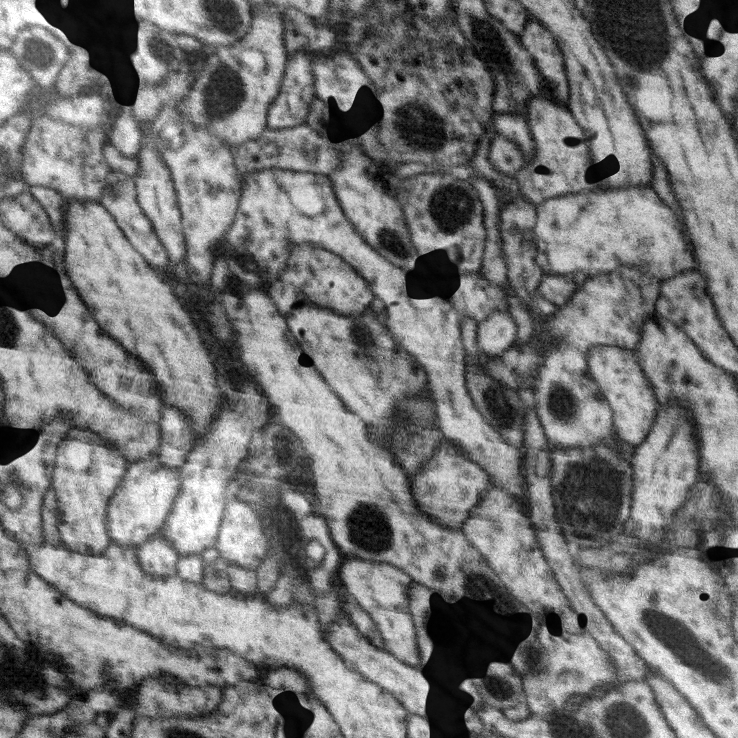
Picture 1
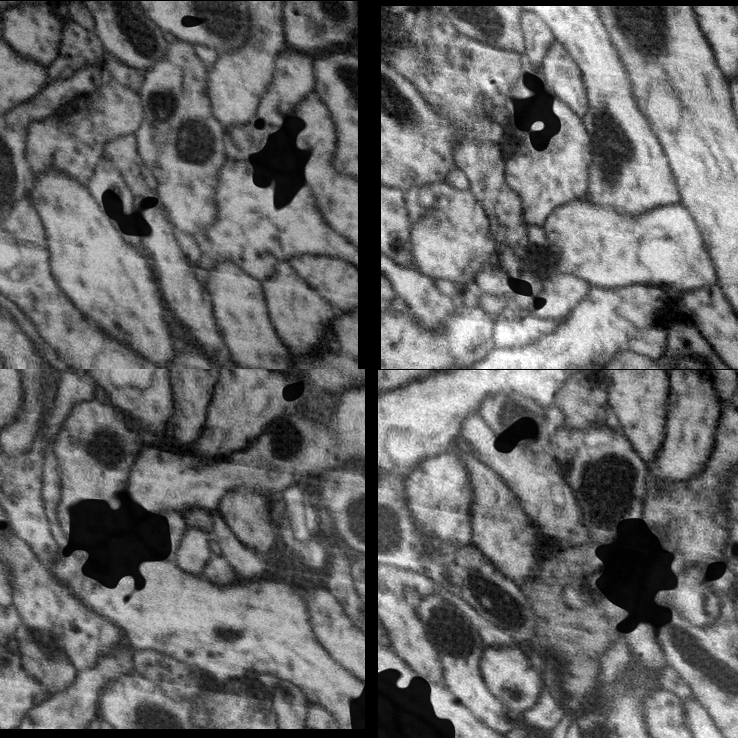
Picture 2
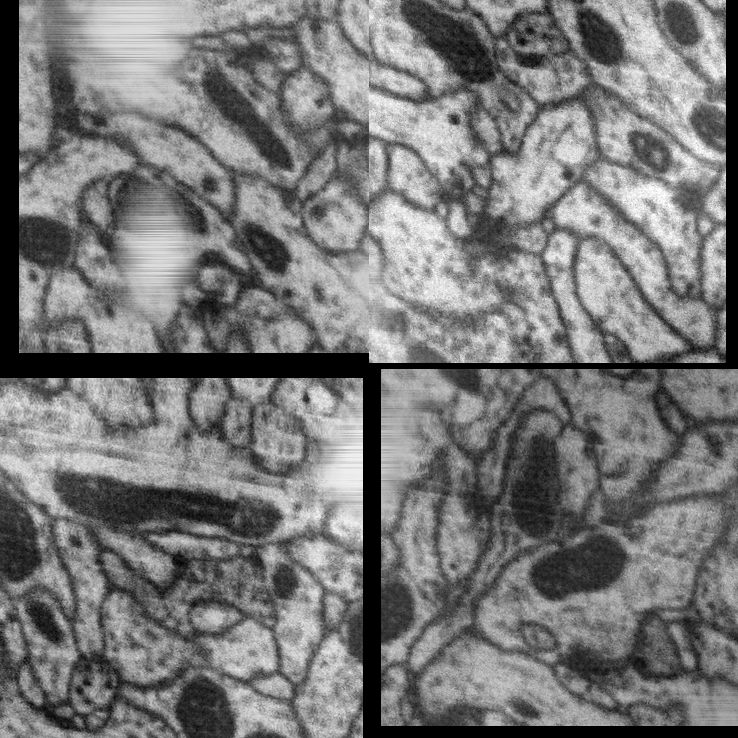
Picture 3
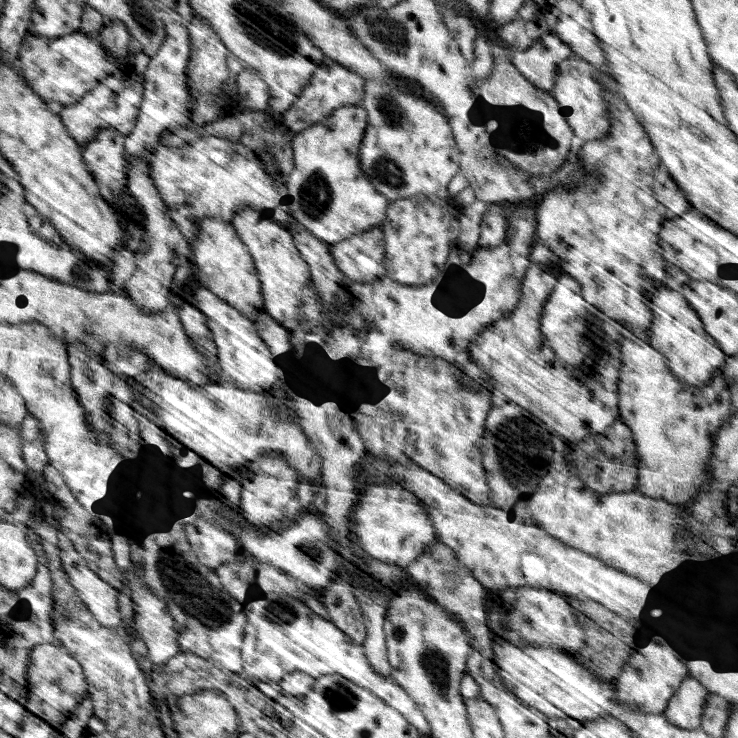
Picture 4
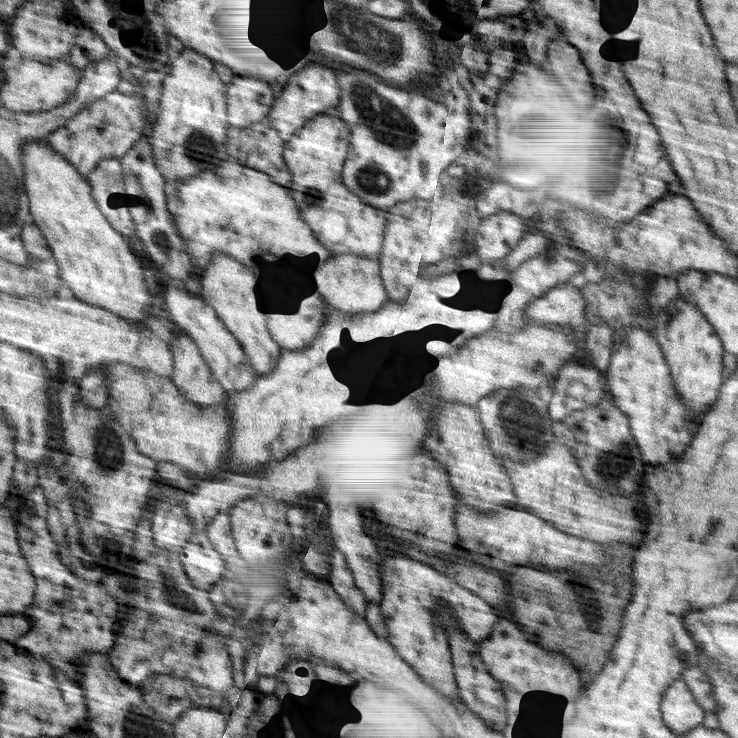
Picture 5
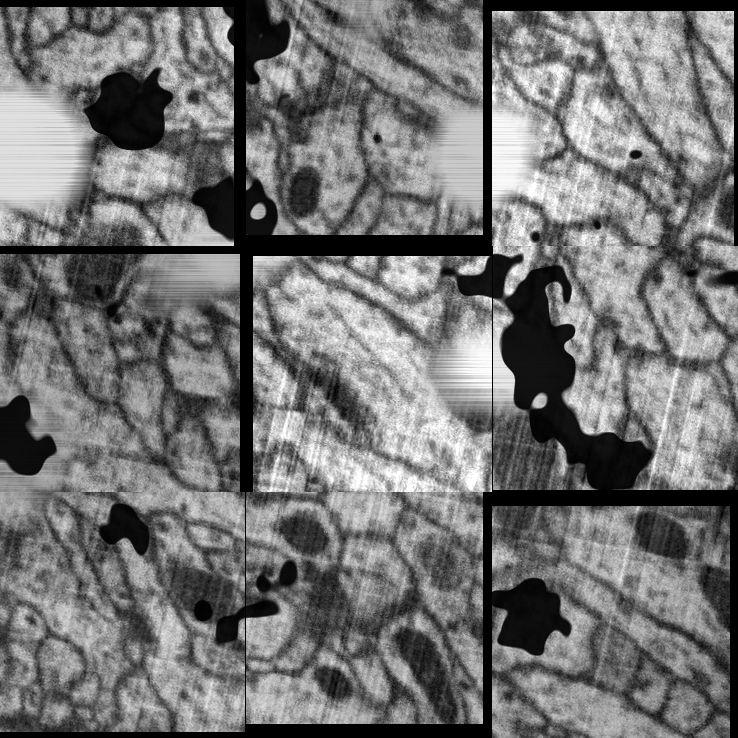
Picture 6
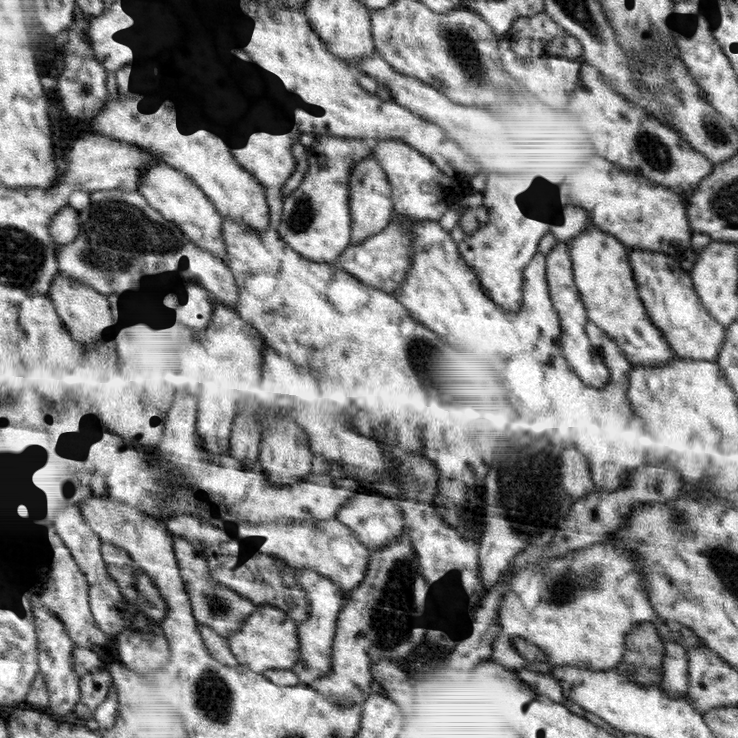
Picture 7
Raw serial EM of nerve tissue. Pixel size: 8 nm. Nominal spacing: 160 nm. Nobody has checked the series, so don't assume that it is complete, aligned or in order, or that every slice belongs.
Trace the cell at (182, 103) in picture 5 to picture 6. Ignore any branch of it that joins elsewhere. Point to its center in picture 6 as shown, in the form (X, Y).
(200, 52)

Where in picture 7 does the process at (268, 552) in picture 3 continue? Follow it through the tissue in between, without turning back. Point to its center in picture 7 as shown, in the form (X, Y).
(318, 634)

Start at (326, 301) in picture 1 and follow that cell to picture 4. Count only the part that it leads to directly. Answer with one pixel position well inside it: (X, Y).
(362, 259)

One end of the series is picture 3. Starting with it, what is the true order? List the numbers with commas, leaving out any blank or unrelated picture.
3, 7, 6, 4, 5, 2, 1

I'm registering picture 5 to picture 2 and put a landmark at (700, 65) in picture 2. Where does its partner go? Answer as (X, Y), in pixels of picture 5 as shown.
(693, 46)

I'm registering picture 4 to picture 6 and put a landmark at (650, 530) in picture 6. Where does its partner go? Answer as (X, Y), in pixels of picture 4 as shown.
(659, 517)

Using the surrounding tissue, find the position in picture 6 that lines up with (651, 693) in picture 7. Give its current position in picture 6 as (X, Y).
(636, 705)

